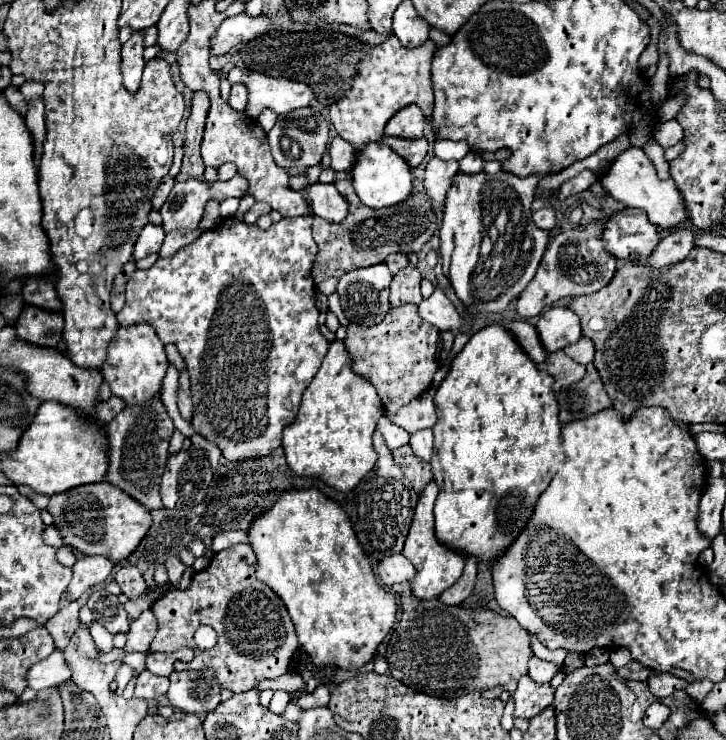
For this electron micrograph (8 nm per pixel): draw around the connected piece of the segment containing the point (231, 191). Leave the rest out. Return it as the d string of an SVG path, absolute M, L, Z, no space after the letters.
M241 174L227 182L213 184L201 180L177 182L159 210L165 232L171 232L173 228L197 228L203 216L203 208L211 198L223 202L227 196L245 196L247 188L249 182Z

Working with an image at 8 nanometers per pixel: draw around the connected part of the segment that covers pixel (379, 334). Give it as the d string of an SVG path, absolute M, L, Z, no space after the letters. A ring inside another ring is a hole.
M417 306L391 308L385 320L373 328L351 324L345 338L353 372L365 376L377 388L387 416L393 416L393 412L409 404L431 384L433 374L439 370L437 344L439 330L419 316Z

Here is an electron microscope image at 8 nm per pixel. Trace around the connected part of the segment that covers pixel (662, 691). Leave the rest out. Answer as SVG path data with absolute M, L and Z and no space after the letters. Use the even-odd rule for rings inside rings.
M653 672L647 680L651 692L657 696L657 698L665 698L665 696L671 696L673 692L677 690L685 690L687 688L687 680L681 680L681 678L675 678L673 674L669 672Z

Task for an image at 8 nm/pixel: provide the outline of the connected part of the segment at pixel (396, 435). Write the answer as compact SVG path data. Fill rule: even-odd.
M381 416L377 426L381 428L381 432L383 432L383 436L385 436L385 442L389 444L389 448L391 448L391 450L397 450L397 448L401 448L401 446L409 444L409 436L411 436L411 434L409 434L409 432L405 432L403 428L399 428L399 426L391 424L387 416Z

